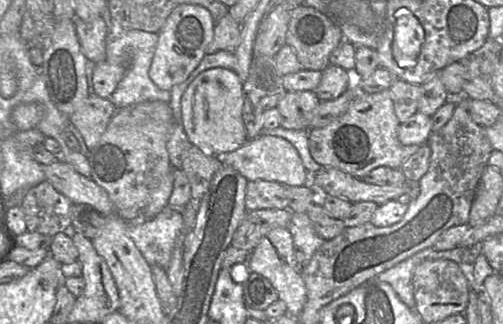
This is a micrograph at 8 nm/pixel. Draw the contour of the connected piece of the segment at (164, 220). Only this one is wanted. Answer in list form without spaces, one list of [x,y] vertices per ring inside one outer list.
[[[166,207],[157,216],[129,224],[129,235],[146,261],[168,269],[175,241],[184,227],[181,209]]]

